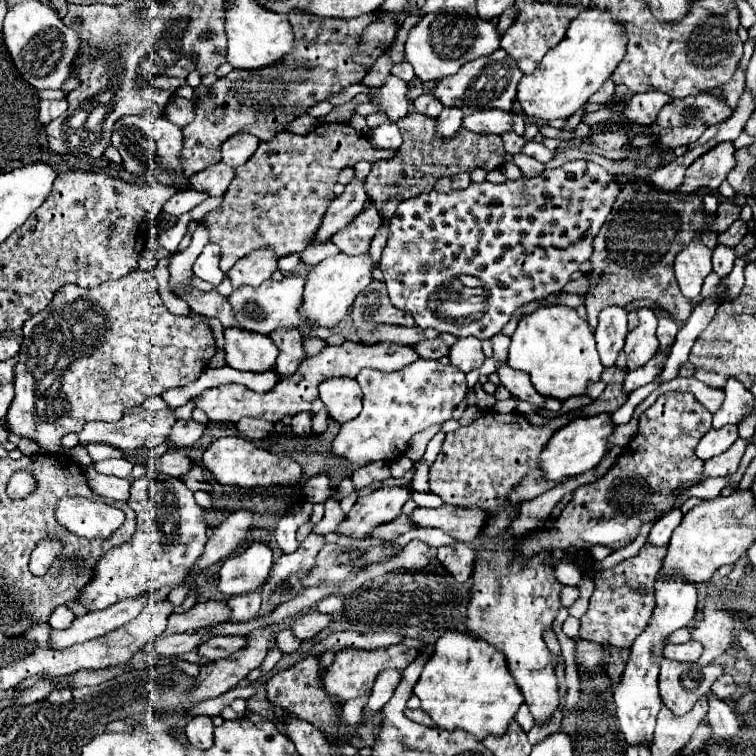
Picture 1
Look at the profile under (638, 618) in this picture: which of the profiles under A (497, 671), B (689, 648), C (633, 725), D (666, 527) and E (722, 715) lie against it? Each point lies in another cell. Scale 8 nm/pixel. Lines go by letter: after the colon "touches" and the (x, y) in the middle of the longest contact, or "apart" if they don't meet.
A: apart
B: apart
C: touches (650, 613)
D: touches (655, 546)
E: apart

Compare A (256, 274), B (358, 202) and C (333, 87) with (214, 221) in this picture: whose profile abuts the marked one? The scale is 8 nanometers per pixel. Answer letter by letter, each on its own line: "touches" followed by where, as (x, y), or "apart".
A: touches (252, 251)
B: touches (323, 219)
C: touches (274, 137)

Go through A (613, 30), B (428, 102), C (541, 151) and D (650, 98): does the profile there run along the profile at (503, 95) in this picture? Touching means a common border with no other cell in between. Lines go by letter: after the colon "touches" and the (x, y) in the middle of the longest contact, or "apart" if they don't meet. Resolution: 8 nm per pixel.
A: touches (517, 86)
B: touches (436, 96)
C: apart
D: apart

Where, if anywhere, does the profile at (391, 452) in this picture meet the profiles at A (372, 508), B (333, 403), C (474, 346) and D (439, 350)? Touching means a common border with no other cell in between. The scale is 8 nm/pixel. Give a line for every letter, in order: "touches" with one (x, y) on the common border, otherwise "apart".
A: apart
B: touches (362, 402)
C: touches (458, 367)
D: touches (428, 358)

